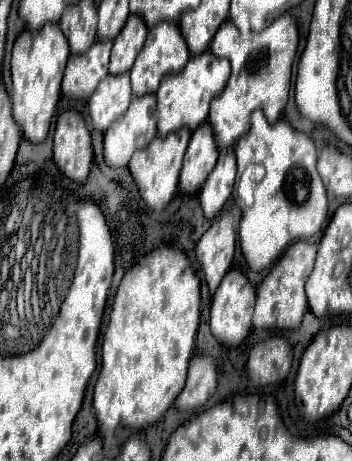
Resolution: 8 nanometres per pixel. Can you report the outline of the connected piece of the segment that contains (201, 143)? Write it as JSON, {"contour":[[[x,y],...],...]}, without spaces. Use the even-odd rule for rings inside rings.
{"contour":[[[203,123],[201,127],[197,127],[193,131],[187,153],[185,153],[183,169],[181,169],[181,175],[179,175],[181,195],[199,193],[207,173],[211,173],[211,169],[215,167],[217,155],[219,155],[219,151],[217,151],[217,145],[215,145],[211,125]]]}

